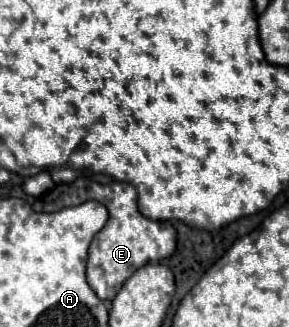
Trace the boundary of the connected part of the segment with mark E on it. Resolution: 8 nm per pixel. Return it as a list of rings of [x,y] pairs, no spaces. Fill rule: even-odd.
[[[79,177],[73,183],[63,183],[39,197],[33,203],[35,211],[53,213],[63,209],[67,203],[83,203],[87,199],[95,199],[103,203],[109,211],[109,221],[103,231],[97,233],[95,241],[89,247],[89,261],[87,261],[87,281],[91,289],[97,293],[99,299],[113,299],[123,283],[143,265],[157,263],[165,257],[171,257],[177,249],[177,231],[171,223],[151,221],[141,215],[137,207],[137,189],[129,183],[109,183],[101,185],[87,177]]]

